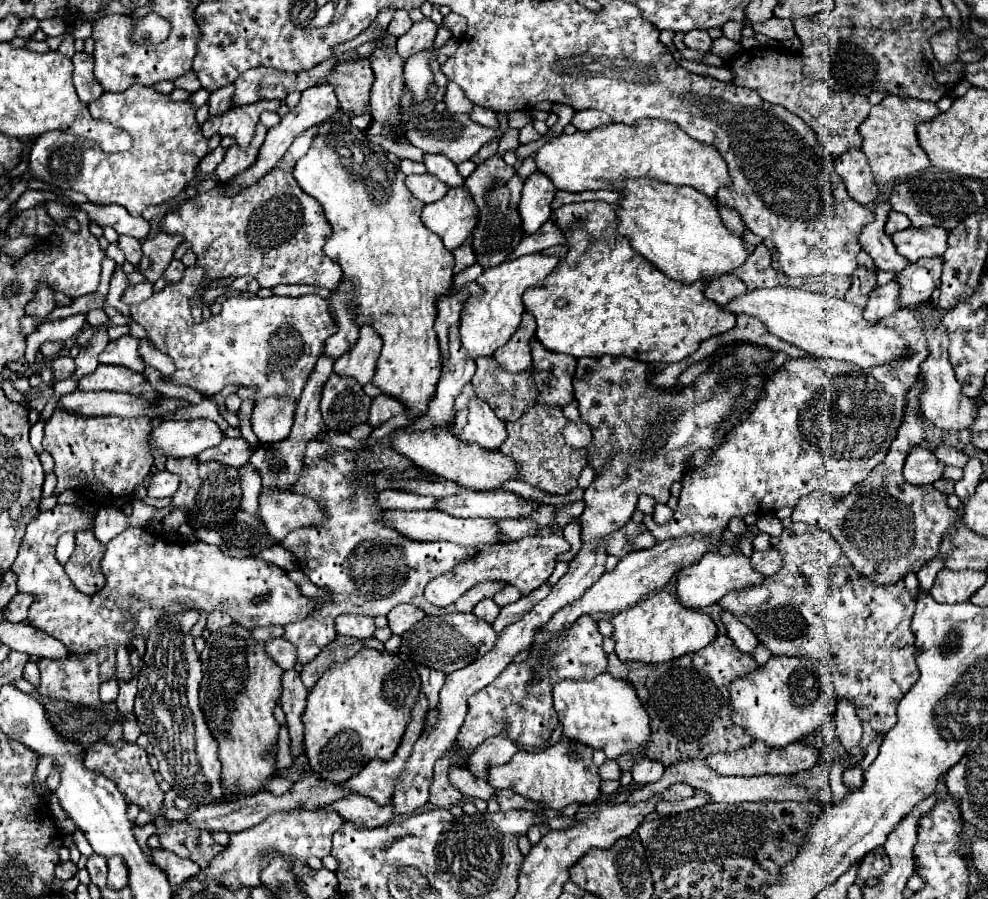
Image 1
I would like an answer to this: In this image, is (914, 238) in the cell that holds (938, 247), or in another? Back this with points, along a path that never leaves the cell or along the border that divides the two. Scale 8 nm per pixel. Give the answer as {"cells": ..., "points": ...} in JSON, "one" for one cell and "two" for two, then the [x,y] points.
{"cells":"one","points":[[926,240]]}

